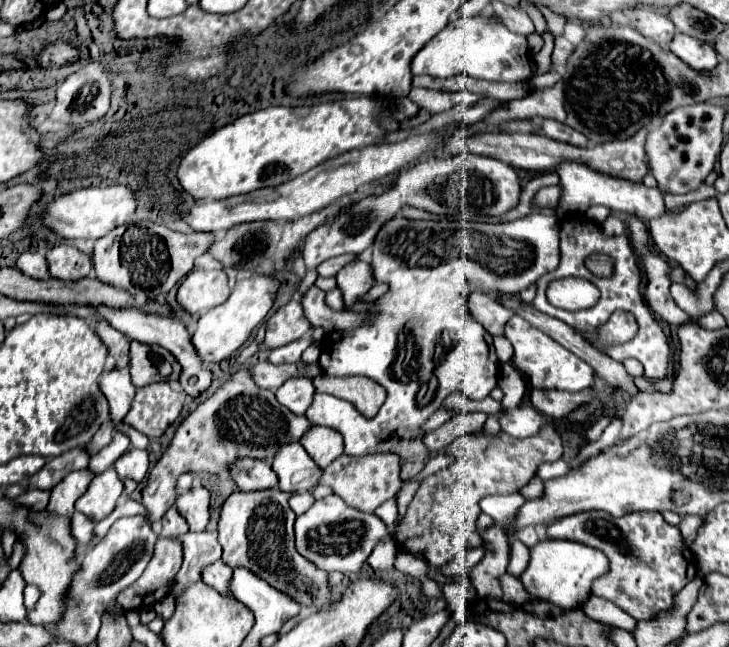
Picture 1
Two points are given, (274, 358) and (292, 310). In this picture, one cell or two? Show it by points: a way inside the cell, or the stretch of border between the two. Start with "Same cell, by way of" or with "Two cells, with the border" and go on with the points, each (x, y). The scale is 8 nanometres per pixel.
Two cells, with the border (267, 351), (274, 350), (279, 346), (285, 346), (285, 344), (288, 344), (289, 342), (299, 340), (299, 338), (302, 338), (308, 331), (311, 330)

